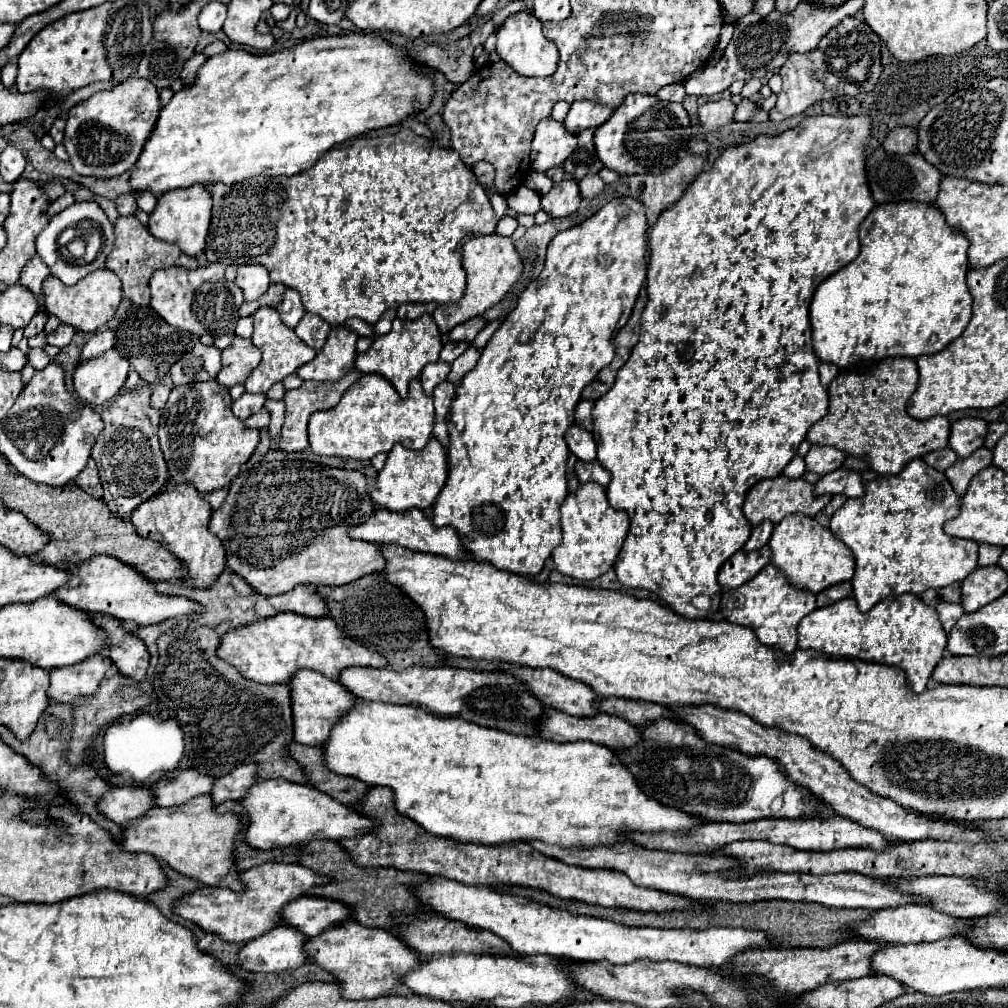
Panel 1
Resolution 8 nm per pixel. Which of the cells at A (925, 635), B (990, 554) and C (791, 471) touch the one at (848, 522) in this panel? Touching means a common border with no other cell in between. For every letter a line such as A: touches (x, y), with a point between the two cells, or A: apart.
A: touches (881, 601)
B: touches (978, 555)
C: apart

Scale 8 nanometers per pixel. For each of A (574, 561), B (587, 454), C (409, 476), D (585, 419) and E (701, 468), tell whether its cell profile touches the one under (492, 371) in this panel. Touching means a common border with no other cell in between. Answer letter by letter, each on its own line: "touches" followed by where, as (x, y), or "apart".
A: touches (560, 524)
B: touches (565, 439)
C: touches (445, 479)
D: touches (574, 411)
E: touches (648, 255)

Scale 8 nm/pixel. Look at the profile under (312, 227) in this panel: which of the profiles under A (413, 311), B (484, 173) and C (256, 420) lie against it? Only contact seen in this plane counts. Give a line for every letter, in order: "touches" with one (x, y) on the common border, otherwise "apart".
A: touches (417, 303)
B: touches (478, 182)
C: apart

